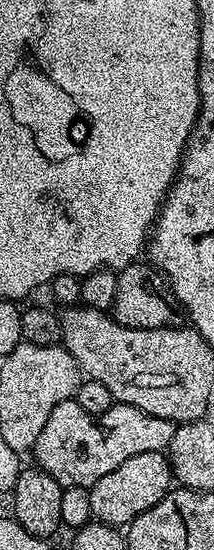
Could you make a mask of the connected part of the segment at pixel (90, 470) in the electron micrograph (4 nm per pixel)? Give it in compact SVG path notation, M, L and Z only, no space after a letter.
M76 400L61 402L37 427L32 438L32 454L37 469L48 472L64 488L67 486L92 487L100 476L120 468L124 460L140 456L140 452L169 451L175 422L152 416L135 406L115 404L103 414L89 414Z

